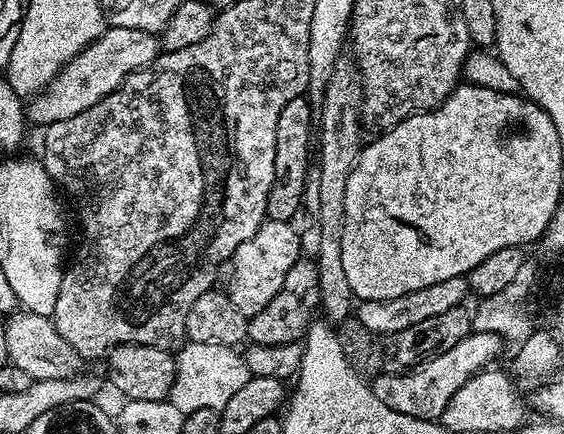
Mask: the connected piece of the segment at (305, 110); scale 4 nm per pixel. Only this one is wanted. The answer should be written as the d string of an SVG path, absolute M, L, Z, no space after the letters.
M306 94L293 97L293 101L289 101L285 105L285 109L281 109L281 117L277 117L277 149L275 150L275 176L273 177L273 185L269 189L269 201L267 202L267 219L273 221L292 222L299 211L299 206L303 203L303 194L307 191L307 162L312 162L313 149L311 153L310 143L313 143L313 127L311 131L311 103L312 100Z

